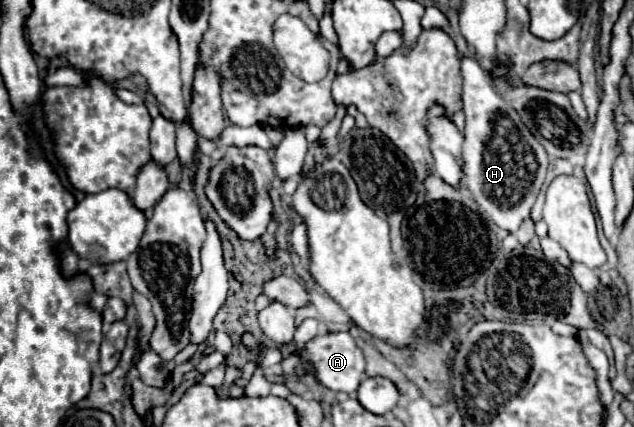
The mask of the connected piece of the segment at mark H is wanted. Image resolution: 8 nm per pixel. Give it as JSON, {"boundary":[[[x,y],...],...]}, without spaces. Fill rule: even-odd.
{"boundary":[[[461,58],[463,76],[463,148],[461,188],[469,190],[473,200],[489,214],[489,218],[509,232],[515,232],[519,224],[529,216],[531,206],[545,182],[545,170],[549,164],[545,148],[533,138],[523,126],[515,108],[511,108],[491,86],[487,72],[477,64],[475,58]]]}

